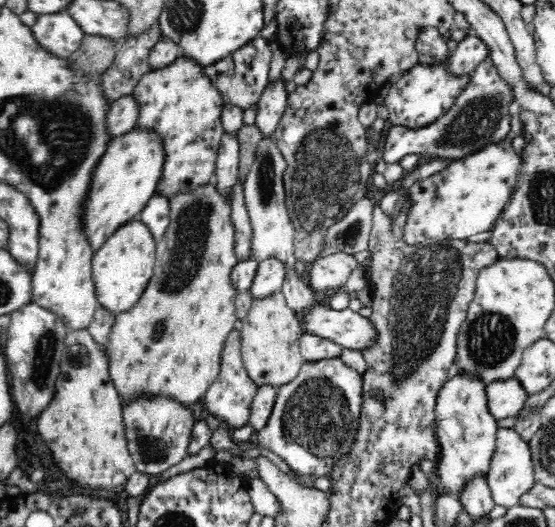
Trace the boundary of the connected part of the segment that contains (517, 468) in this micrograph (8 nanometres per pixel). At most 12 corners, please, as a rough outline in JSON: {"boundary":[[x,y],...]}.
{"boundary":[[500,429],[486,473],[495,504],[535,482],[529,441]]}

